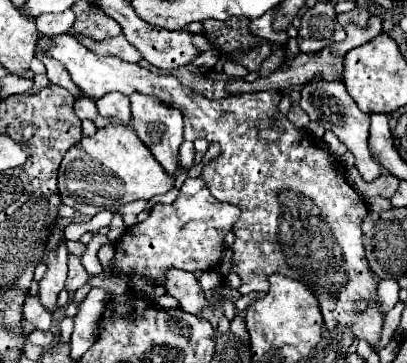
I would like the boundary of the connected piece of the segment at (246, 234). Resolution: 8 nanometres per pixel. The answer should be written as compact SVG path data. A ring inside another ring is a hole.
M63 33L51 39L51 49L45 49L47 57L53 57L61 61L71 79L77 83L77 87L93 97L99 99L111 91L119 91L123 95L131 95L133 91L149 93L165 101L167 105L179 109L183 113L185 121L185 139L195 141L205 135L207 141L219 141L221 143L221 155L213 159L209 165L203 167L201 177L205 179L211 195L219 201L233 203L241 209L241 217L233 225L235 243L233 253L237 261L237 273L241 275L243 283L239 287L239 293L251 293L251 291L267 291L269 281L267 277L273 273L287 275L291 279L303 281L313 295L317 297L321 305L321 313L325 319L325 329L335 331L339 325L349 329L355 335L355 341L367 341L371 347L375 347L381 339L385 315L379 311L381 303L377 299L377 277L369 267L369 261L365 257L365 245L363 245L363 231L361 223L365 215L369 213L363 197L347 183L345 169L341 161L315 147L315 143L305 135L305 131L293 127L287 117L283 117L277 111L277 105L281 101L279 91L257 91L257 93L237 93L229 95L217 101L203 99L201 95L195 95L191 89L185 89L179 85L177 77L173 75L157 75L151 73L145 67L139 67L137 63L123 61L115 55L97 55L91 49L87 49L75 35ZM367 301L367 311L357 311L357 303Z

